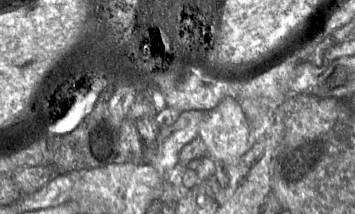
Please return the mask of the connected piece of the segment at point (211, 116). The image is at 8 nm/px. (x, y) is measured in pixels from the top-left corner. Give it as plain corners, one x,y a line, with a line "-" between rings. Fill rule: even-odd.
226,97
205,114
199,126
198,136
204,141
209,155
201,158
200,164
195,169
200,181
211,177
218,164
237,162
256,142
247,119
233,97

